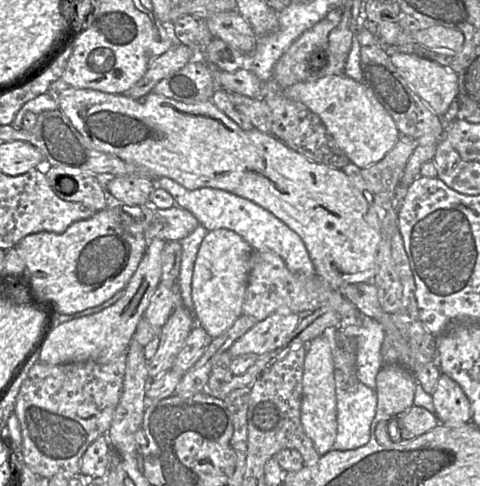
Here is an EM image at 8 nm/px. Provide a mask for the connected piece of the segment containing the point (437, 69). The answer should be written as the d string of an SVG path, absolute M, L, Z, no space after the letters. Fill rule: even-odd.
M395 52L390 59L431 110L439 116L448 111L456 100L458 73L415 54Z

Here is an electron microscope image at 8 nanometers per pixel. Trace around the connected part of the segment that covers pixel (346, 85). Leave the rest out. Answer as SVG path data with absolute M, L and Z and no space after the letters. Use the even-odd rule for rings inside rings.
M344 73L325 76L313 81L298 82L285 88L284 95L303 103L318 115L336 145L347 155L351 163L360 169L380 161L401 137L394 120L372 91L363 82L357 82Z

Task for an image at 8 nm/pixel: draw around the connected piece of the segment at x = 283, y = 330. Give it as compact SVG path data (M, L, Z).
M274 313L256 322L228 349L233 358L244 354L262 356L281 347L300 320L296 313Z

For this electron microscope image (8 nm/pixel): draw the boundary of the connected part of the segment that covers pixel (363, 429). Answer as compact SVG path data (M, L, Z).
M334 369L337 402L337 434L334 450L353 450L370 439L370 429L376 413L375 391L359 381L347 378Z

